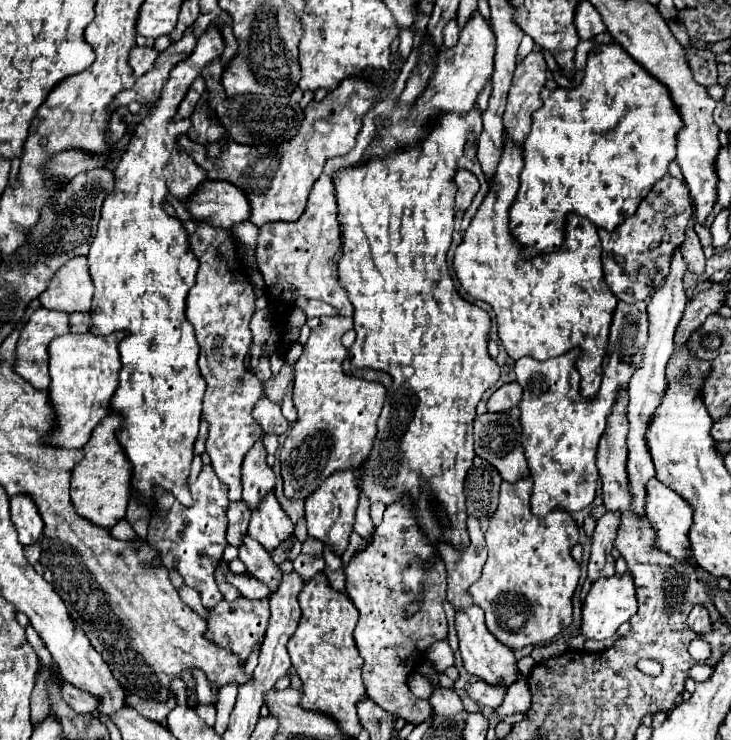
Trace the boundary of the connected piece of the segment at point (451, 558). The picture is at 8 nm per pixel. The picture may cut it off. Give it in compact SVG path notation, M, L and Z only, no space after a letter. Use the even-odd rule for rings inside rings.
M468 518L468 532L470 532L470 546L464 552L458 552L446 542L438 544L438 554L446 564L446 572L448 572L446 600L454 606L456 612L472 606L472 596L468 588L480 578L482 566L488 558L484 534L480 532L480 526L474 518Z

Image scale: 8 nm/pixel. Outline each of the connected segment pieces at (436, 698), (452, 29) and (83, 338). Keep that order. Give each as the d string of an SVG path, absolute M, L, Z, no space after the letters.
M446 688L434 690L432 698L430 698L430 704L432 704L434 712L442 714L442 716L456 716L464 710L460 696L454 690L446 690Z
M450 20L450 22L444 26L444 46L446 46L446 48L456 46L458 36L460 36L460 28L456 26L456 20Z
M124 332L110 336L96 334L64 334L48 344L48 366L50 366L50 402L54 410L52 434L46 436L46 444L58 448L82 448L96 424L108 414L108 402L118 388L118 342Z

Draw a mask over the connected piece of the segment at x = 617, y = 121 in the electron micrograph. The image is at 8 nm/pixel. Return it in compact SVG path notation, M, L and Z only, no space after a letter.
M610 42L610 44L600 44L596 50L590 52L588 64L586 64L586 76L580 86L576 88L556 88L556 90L542 90L540 92L542 106L532 114L532 130L526 136L522 158L524 158L524 168L520 172L520 190L516 200L510 206L510 234L514 240L522 246L522 258L534 258L538 254L548 254L556 252L562 242L564 242L564 226L566 226L566 216L568 214L580 214L588 216L598 228L604 230L614 230L620 226L628 216L632 216L638 208L638 204L646 198L646 194L652 190L652 186L668 172L668 164L676 158L676 130L680 130L680 114L676 114L676 108L672 106L672 100L668 98L668 90L660 86L646 70L640 68L638 62L634 62L620 44Z

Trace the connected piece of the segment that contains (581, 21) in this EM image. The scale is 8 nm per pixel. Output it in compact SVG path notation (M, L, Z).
M580 2L576 10L576 30L580 40L592 40L606 30L598 10L590 2Z

